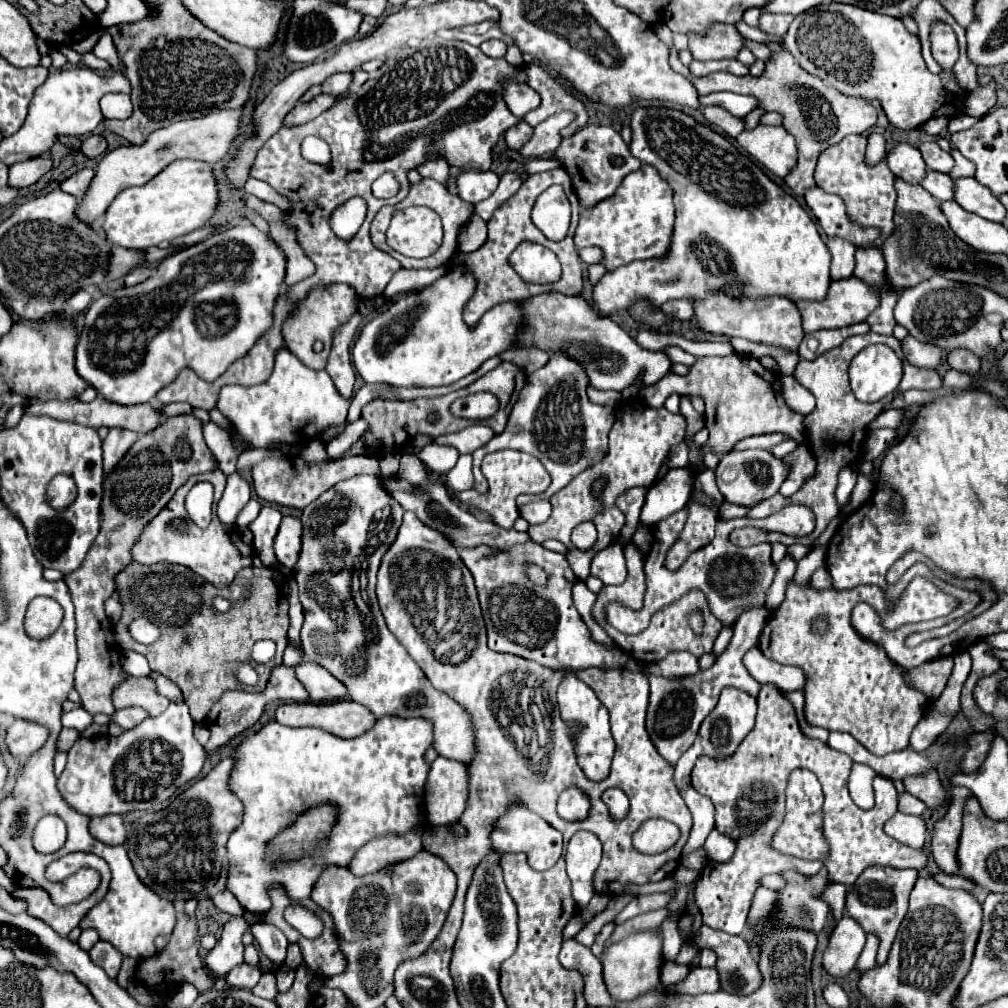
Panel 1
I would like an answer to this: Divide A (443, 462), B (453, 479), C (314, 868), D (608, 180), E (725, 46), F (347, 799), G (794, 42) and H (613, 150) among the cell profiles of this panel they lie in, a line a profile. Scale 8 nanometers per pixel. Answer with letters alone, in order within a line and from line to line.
A
B
C F
D H
E
G

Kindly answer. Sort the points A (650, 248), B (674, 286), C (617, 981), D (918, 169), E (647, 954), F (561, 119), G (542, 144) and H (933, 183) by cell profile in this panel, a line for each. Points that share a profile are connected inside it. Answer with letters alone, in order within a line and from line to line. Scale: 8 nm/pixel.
A
B
C E
D
F G
H

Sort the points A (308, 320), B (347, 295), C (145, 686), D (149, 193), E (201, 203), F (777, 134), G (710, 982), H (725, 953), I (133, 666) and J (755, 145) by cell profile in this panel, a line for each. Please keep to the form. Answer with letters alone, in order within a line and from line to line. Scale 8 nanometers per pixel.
A B
C
D E
F J
G
H
I

